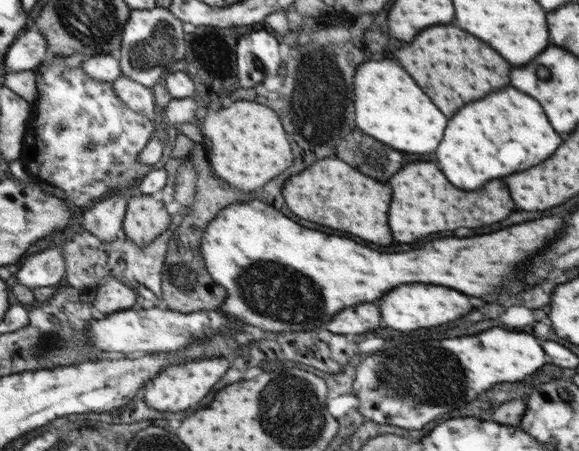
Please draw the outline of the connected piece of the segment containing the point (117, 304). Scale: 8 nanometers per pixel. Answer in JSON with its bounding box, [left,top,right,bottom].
[92,278,135,314]

